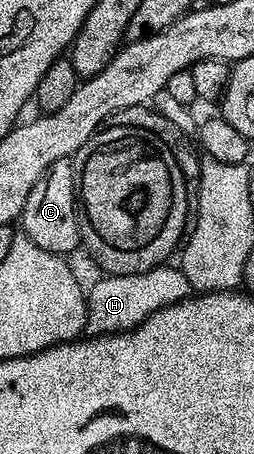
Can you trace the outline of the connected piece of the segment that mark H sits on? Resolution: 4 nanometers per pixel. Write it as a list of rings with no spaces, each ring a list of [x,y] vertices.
[[[176,265],[155,266],[143,273],[114,274],[100,277],[87,290],[86,328],[88,337],[116,334],[139,326],[155,311],[190,297],[191,285]]]

